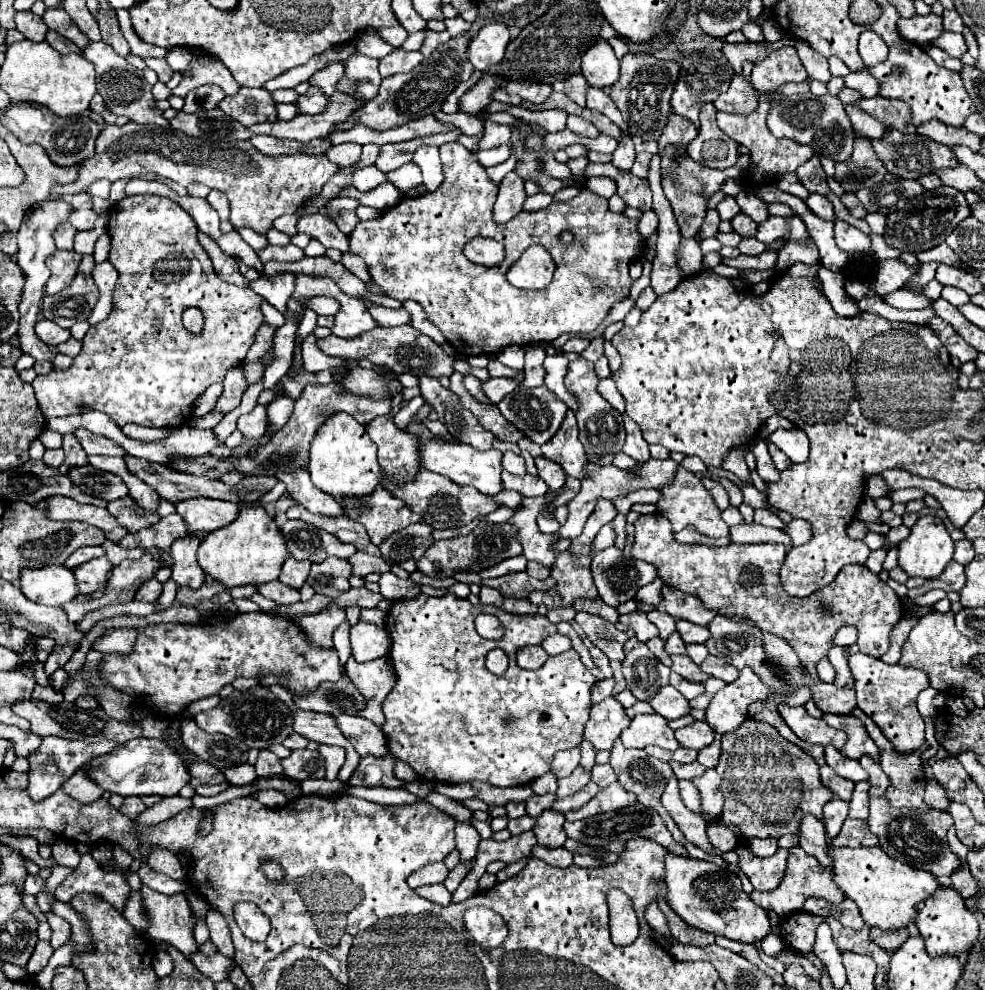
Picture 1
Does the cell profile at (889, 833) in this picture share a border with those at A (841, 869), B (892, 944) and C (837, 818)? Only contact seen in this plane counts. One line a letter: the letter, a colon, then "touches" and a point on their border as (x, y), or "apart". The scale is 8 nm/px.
A: touches (906, 863)
B: apart
C: apart

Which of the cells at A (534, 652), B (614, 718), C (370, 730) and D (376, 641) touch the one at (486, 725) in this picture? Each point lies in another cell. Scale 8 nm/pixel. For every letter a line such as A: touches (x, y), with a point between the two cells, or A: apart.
A: touches (524, 668)
B: touches (586, 722)
C: touches (385, 738)
D: touches (391, 642)

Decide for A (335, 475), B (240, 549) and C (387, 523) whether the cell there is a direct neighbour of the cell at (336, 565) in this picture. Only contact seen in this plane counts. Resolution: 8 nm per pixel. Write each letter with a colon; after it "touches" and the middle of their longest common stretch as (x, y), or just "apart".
A: apart
B: apart
C: apart

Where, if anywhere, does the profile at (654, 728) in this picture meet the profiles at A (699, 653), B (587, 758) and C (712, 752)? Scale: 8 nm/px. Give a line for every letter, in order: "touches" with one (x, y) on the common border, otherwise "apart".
A: apart
B: apart
C: apart

